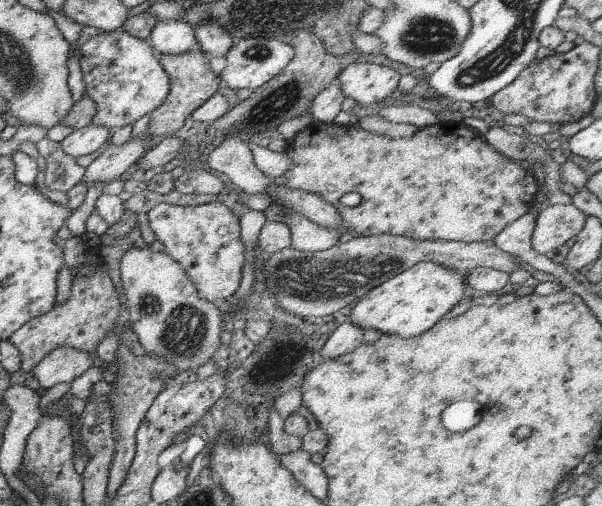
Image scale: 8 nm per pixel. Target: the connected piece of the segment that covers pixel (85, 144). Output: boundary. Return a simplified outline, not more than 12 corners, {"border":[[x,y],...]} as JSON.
{"border":[[90,124],[59,141],[63,153],[83,157],[110,139],[109,129]]}

